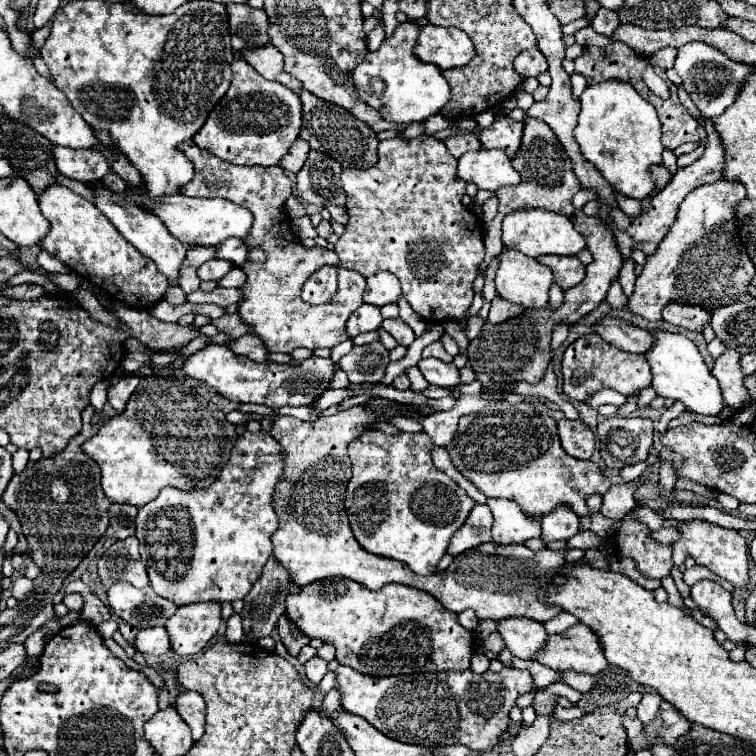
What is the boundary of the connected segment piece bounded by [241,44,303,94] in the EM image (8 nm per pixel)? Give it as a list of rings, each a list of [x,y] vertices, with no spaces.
[[[265,46],[265,48],[255,48],[255,50],[243,50],[243,58],[265,78],[265,80],[275,80],[287,86],[291,92],[301,94],[303,86],[297,78],[287,74],[283,70],[283,54],[275,46]]]

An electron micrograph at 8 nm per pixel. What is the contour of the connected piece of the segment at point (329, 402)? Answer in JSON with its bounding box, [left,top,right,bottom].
[315,389,356,412]

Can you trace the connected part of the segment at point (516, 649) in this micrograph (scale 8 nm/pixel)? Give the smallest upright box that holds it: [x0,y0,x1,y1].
[497,618,547,660]

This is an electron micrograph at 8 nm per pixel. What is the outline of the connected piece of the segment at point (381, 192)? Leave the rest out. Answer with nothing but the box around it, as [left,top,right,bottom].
[335,136,485,324]

